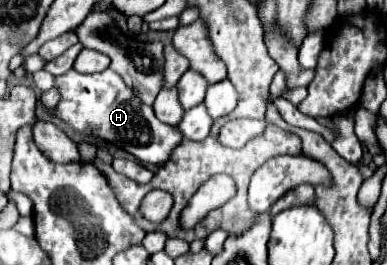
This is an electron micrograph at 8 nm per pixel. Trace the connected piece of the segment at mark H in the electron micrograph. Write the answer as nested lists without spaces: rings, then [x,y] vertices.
[[[111,68],[97,74],[77,74],[75,70],[69,70],[55,78],[55,88],[61,94],[61,100],[53,110],[55,118],[69,124],[81,136],[93,136],[123,148],[143,164],[165,164],[183,138],[177,126],[157,120],[153,108],[137,100],[139,96]]]

